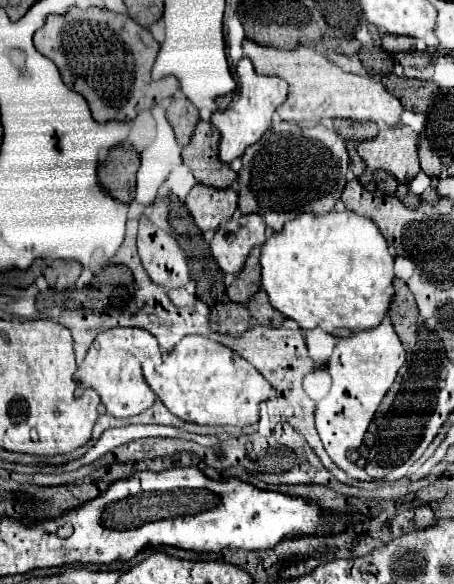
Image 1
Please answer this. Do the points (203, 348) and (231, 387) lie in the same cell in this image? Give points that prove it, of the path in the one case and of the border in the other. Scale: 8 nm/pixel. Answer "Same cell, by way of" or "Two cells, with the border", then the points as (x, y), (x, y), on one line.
Same cell, by way of (220, 365)

